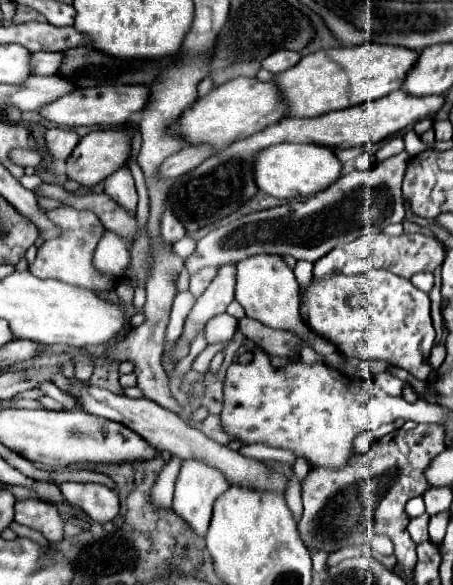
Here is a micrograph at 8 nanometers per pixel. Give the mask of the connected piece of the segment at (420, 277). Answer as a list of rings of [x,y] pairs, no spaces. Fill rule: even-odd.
[[[426,272],[426,274],[416,274],[416,276],[412,278],[412,284],[414,284],[416,288],[420,288],[422,292],[430,292],[432,286],[434,286],[434,276],[432,276],[430,272]]]

